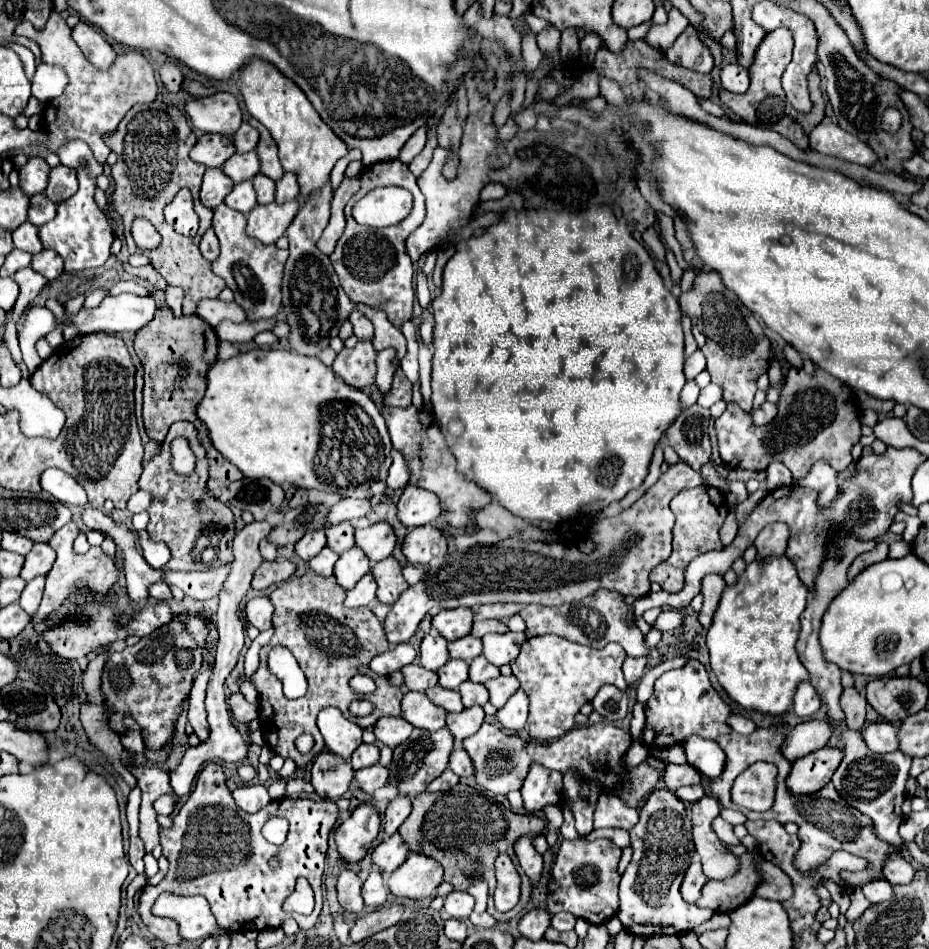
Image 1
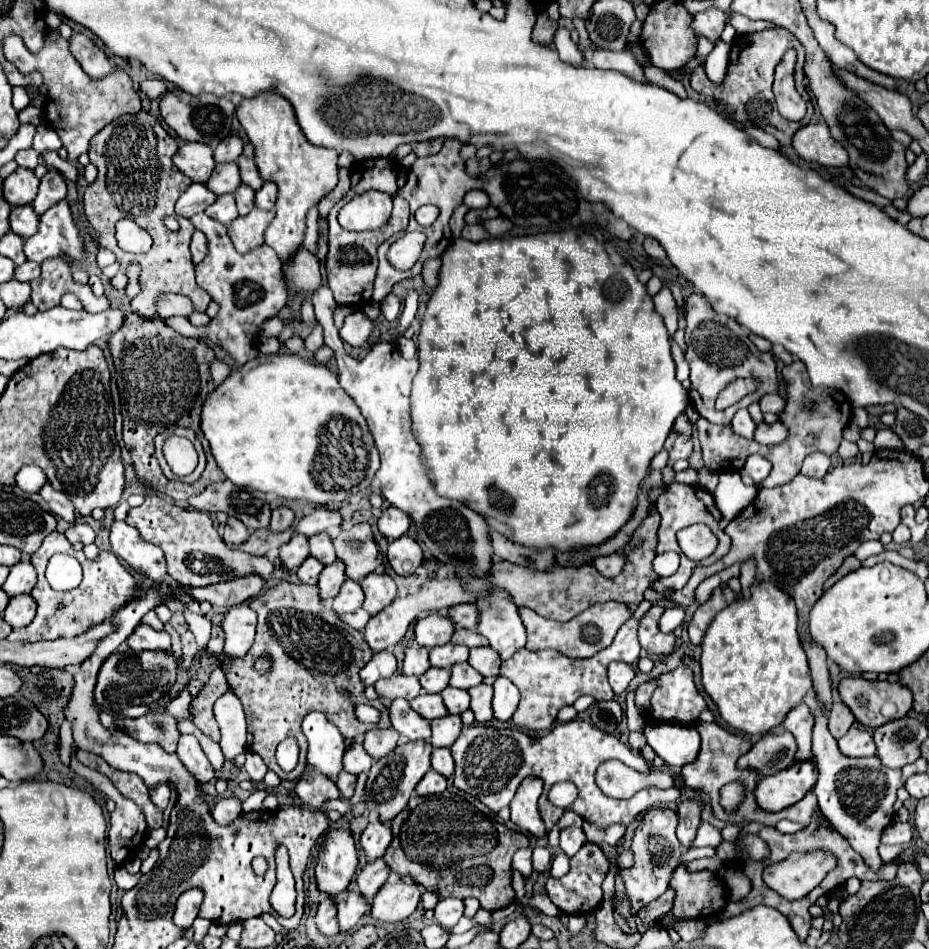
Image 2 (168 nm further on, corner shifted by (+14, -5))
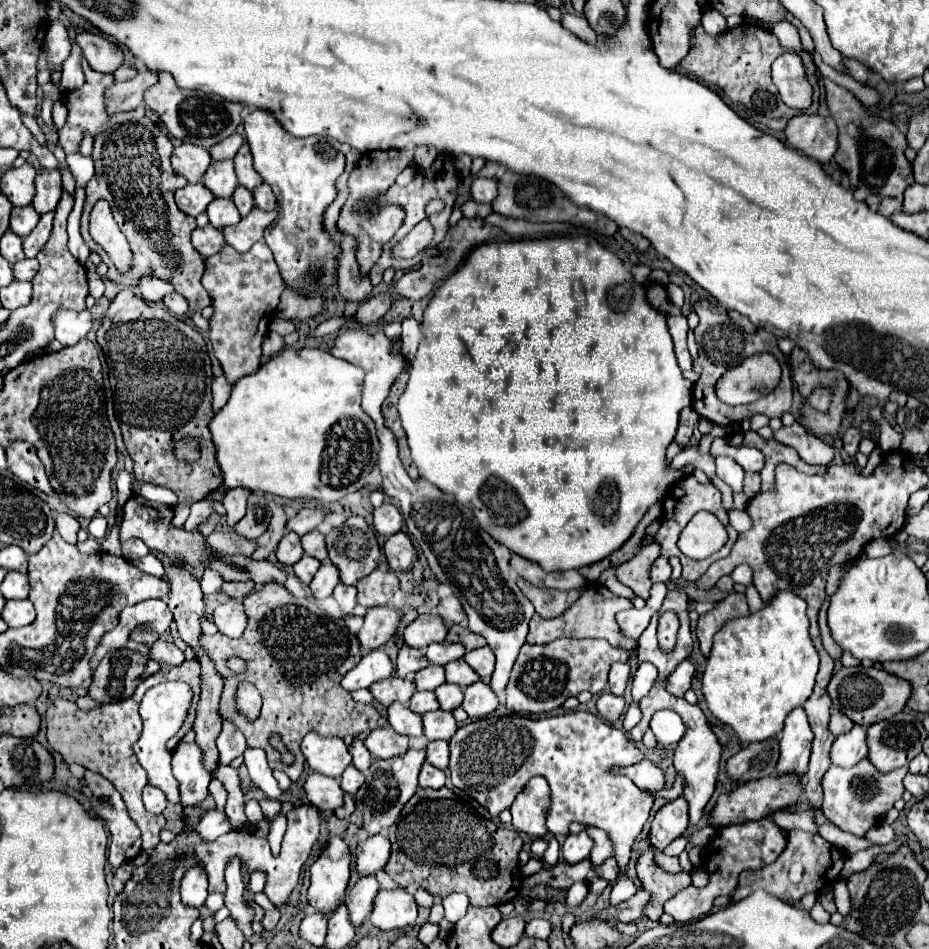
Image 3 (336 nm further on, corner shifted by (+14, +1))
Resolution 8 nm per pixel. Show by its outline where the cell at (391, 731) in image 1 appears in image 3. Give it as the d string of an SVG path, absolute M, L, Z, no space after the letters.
M390 726L372 730L368 734L368 738L364 740L364 744L372 756L384 758L384 760L392 758L392 756L400 756L402 752L408 750L408 738L394 732L394 728L390 728Z

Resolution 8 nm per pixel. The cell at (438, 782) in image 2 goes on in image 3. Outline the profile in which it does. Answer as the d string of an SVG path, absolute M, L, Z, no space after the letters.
M424 762L422 770L420 770L420 788L442 788L446 782L446 776L442 770L434 768L432 764Z

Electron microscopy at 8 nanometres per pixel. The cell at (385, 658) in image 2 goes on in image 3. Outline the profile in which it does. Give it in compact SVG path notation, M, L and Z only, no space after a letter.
M378 648L370 654L366 654L342 680L342 686L346 690L360 690L360 688L368 688L374 680L382 680L386 676L392 674L392 660L390 656Z

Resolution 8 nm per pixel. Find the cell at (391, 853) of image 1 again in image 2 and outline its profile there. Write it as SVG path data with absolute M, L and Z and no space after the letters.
M384 860L370 862L370 864L366 864L366 868L360 870L360 874L356 876L356 884L358 884L358 890L360 890L360 894L364 896L366 902L372 902L376 892L386 882L388 874L390 874L390 870L388 870Z

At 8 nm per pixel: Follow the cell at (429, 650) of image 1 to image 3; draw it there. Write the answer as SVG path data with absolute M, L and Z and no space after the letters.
M402 648L400 654L398 654L398 660L396 660L396 674L400 678L408 678L412 676L414 672L418 672L420 668L426 668L430 662L426 660L424 652L418 650L418 648Z

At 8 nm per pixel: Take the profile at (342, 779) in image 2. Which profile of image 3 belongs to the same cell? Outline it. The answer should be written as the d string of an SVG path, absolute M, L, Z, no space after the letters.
M352 764L344 770L342 778L340 778L340 786L344 792L348 794L356 794L358 788L364 784L364 774L360 770L356 770Z

